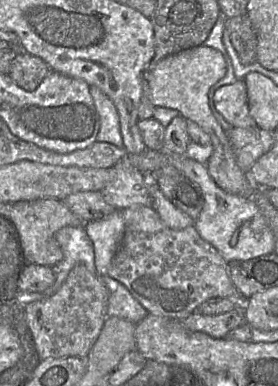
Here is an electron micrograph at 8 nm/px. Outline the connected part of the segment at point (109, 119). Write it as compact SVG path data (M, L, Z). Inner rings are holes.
M91 85L89 88L100 120L96 141L111 143L122 148L124 143L120 131L119 115L114 103L97 86Z

